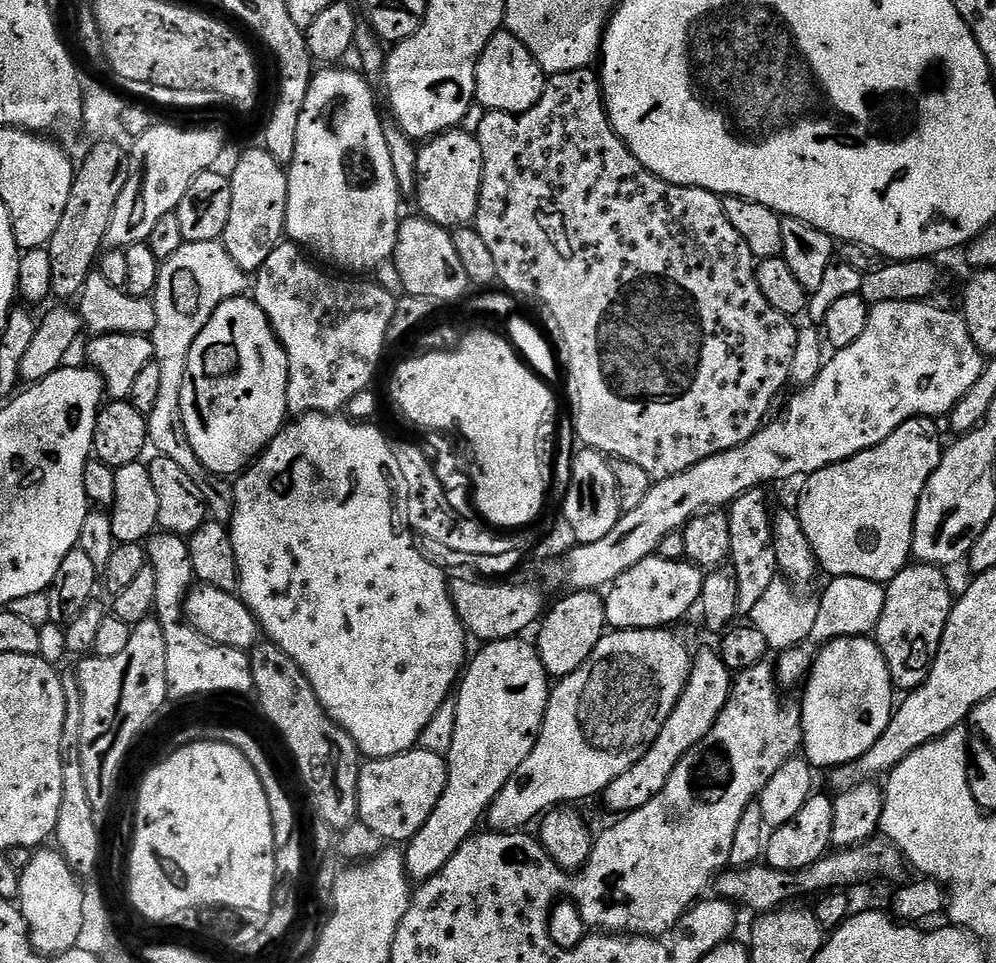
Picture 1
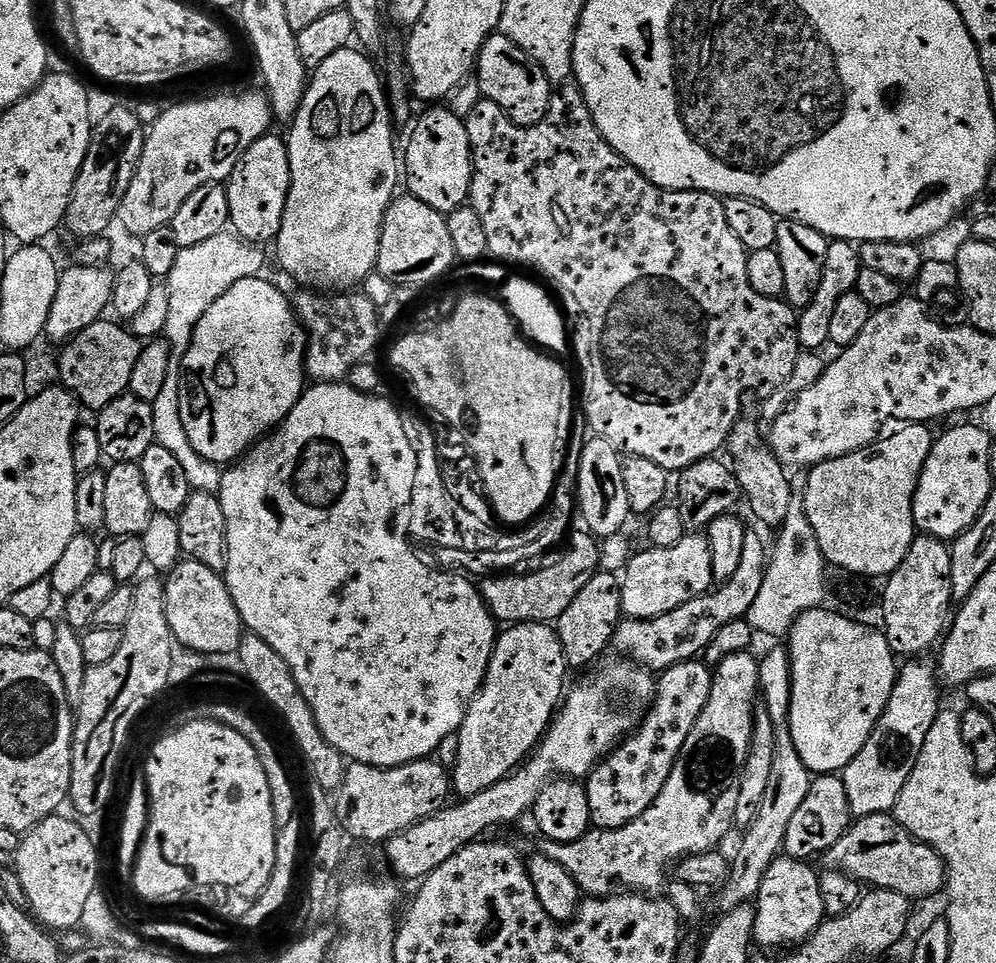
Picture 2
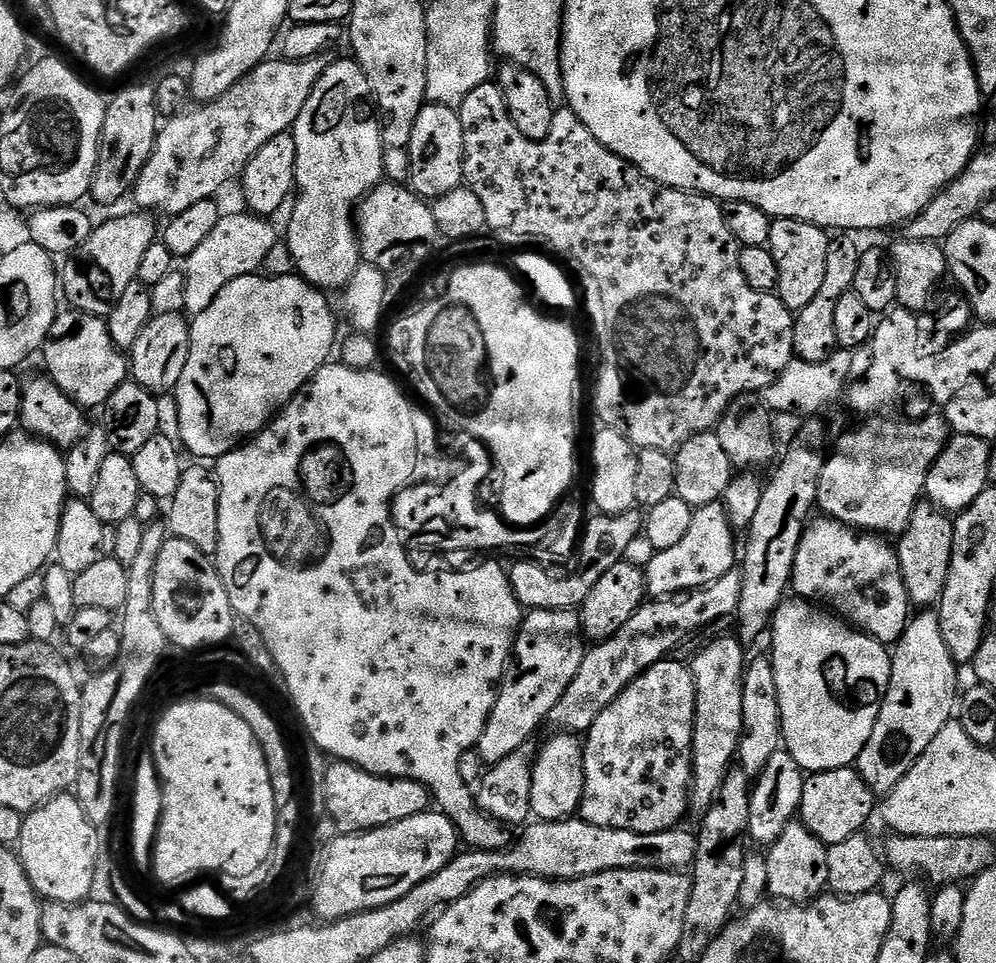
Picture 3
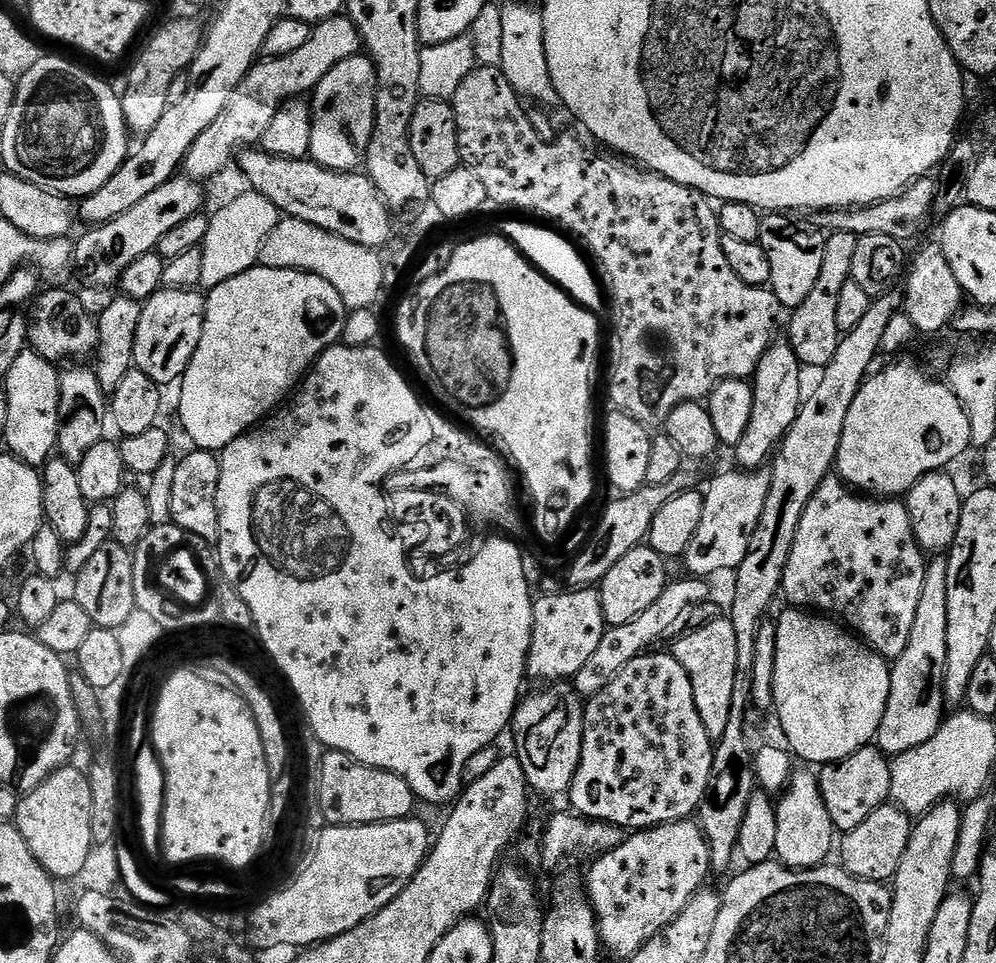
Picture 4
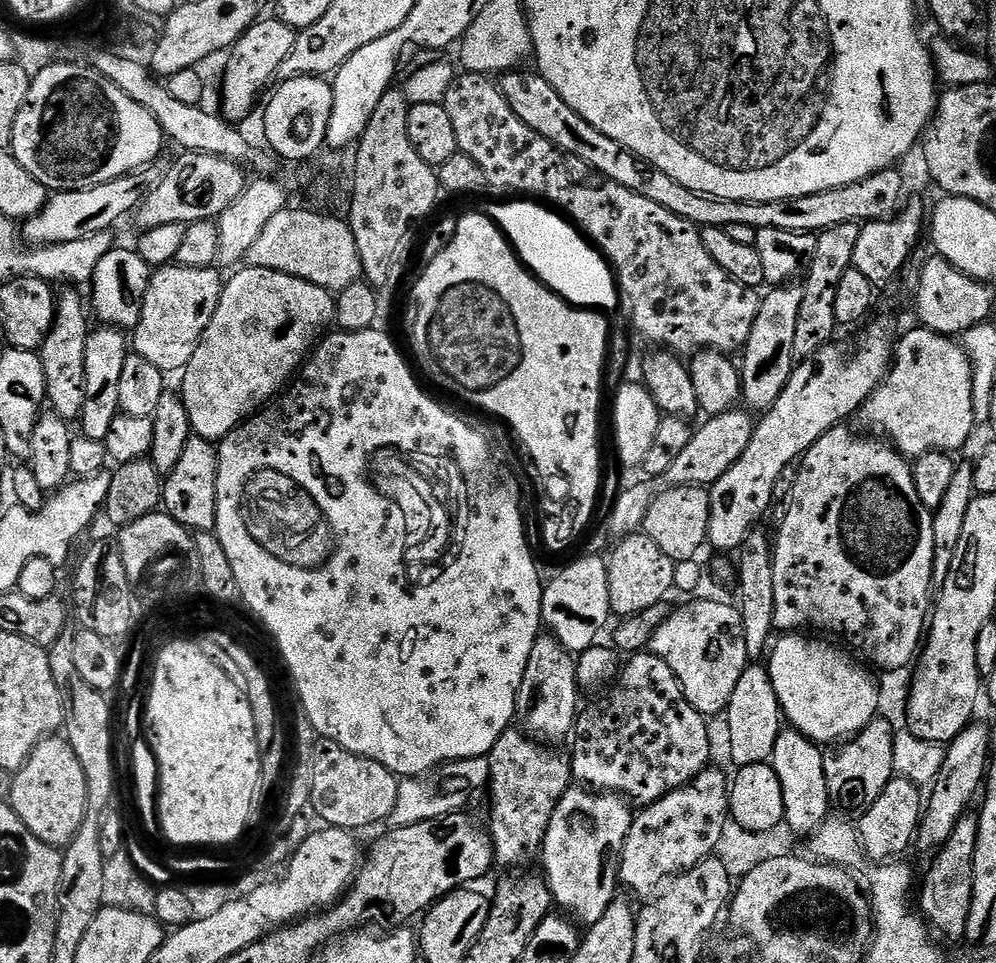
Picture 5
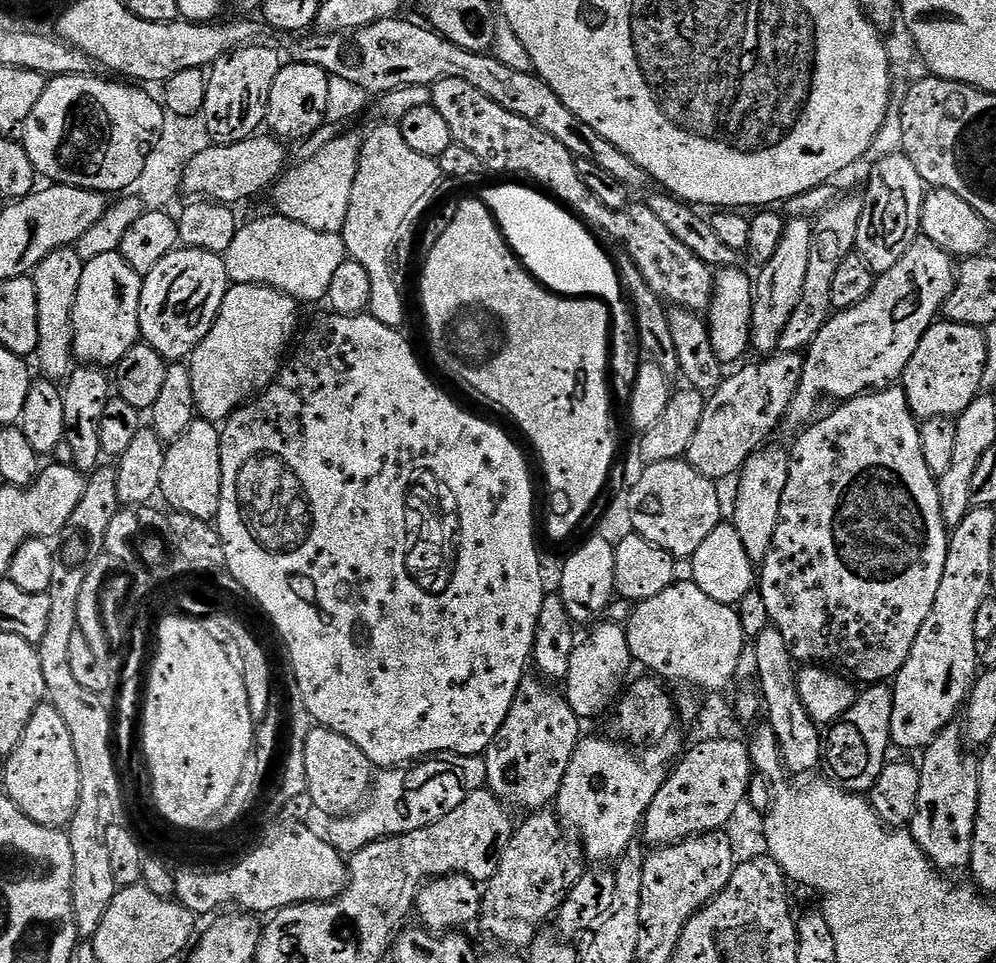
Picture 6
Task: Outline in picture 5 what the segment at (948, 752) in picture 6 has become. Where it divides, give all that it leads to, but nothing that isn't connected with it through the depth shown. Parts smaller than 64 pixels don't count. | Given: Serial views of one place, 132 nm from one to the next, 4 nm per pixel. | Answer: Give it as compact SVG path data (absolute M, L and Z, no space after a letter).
M965 814L963 818L954 826L950 838L931 857L932 865L928 868L928 873L924 876L924 885L918 888L918 911L924 917L929 929L941 936L941 941L949 940L956 944L959 940L965 939L968 930L968 919L970 918L970 902L974 898L974 854L978 846L978 830L980 821L975 815Z

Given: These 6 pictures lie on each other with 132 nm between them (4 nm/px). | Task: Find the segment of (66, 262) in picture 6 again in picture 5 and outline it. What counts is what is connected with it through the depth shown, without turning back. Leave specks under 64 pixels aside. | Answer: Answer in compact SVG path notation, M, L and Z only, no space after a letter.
M72 286L65 287L56 298L56 317L52 323L50 334L46 338L46 342L42 342L42 346L38 349L38 355L42 362L42 370L46 378L46 400L50 405L51 411L59 414L64 420L69 422L79 421L80 411L82 410L82 402L84 401L84 383L86 382L86 338L90 331L90 323L88 324L88 316L90 320L90 312L86 307L86 300L79 296L77 289Z

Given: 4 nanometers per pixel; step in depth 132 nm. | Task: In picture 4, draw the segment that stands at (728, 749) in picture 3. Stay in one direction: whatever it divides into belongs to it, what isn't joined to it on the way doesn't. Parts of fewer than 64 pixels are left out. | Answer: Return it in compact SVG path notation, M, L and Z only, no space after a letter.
M731 619L712 620L693 632L688 632L673 648L670 654L688 671L690 686L694 690L694 706L698 706L698 718L702 718L702 726L706 728L706 734L714 742L726 734L726 722L730 722L730 702L734 702L734 674L738 666L738 638L734 634L734 626Z

